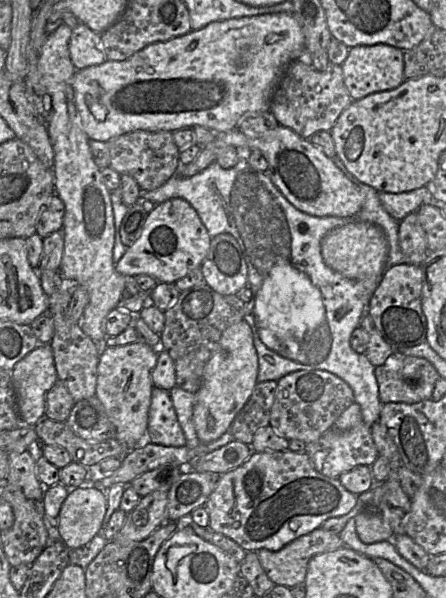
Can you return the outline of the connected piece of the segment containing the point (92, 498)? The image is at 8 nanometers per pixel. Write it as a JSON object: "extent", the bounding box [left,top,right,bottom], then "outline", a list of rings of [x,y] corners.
{"extent":[57,486,107,550],"outline":[[[80,486],[69,490],[59,513],[57,530],[70,550],[87,546],[102,531],[107,510],[106,490]]]}

